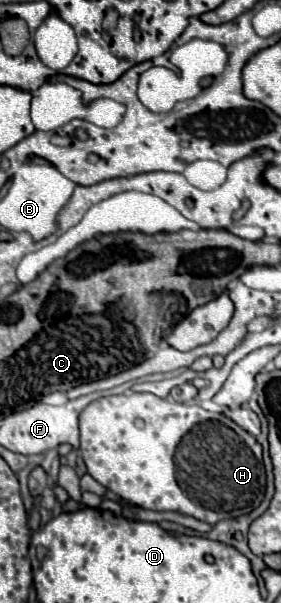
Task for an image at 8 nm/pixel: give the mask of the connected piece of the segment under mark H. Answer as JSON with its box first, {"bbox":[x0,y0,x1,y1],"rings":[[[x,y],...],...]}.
{"bbox":[79,394,265,524],"rings":[[[123,394],[123,396],[105,396],[101,400],[91,402],[83,412],[81,412],[81,420],[79,420],[79,428],[81,428],[81,456],[83,462],[87,466],[87,472],[101,482],[105,488],[109,488],[111,492],[115,492],[117,496],[121,496],[123,500],[139,506],[139,508],[147,508],[147,510],[173,510],[173,512],[181,512],[181,514],[189,514],[201,522],[207,524],[215,524],[219,520],[229,520],[229,518],[239,518],[243,514],[249,514],[251,510],[255,510],[265,494],[265,468],[263,468],[263,448],[261,444],[255,440],[255,436],[251,436],[249,432],[245,432],[241,426],[237,426],[231,418],[227,418],[225,414],[217,414],[217,412],[209,412],[197,404],[179,404],[179,402],[169,402],[163,398],[157,398],[155,394]]]}

